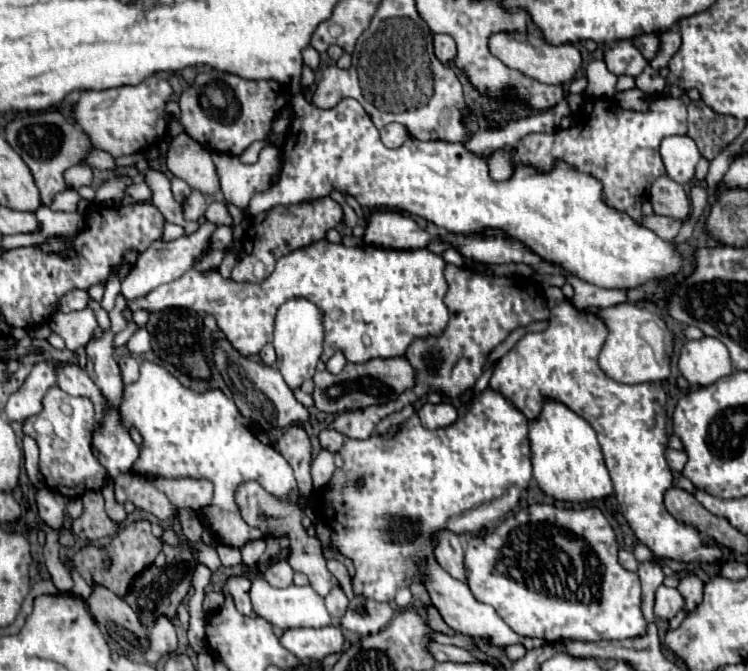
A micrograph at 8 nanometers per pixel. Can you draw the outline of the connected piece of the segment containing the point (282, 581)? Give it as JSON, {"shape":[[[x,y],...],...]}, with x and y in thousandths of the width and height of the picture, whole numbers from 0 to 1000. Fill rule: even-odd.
{"shape":[[[374,835],[369,838],[366,844],[358,844],[353,849],[353,864],[366,873],[366,876],[382,876],[390,870],[390,858],[393,858],[393,849],[388,846],[388,841],[382,835]]]}

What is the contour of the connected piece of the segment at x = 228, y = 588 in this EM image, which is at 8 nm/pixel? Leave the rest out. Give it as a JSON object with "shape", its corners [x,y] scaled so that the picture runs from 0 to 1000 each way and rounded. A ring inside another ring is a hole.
{"shape":[[[313,858],[313,861],[307,861],[307,864],[302,867],[299,879],[297,879],[297,885],[307,885],[307,888],[313,891],[316,906],[318,906],[324,915],[334,918],[334,915],[337,915],[337,900],[334,900],[332,882],[334,882],[334,861],[332,861],[332,858]]]}

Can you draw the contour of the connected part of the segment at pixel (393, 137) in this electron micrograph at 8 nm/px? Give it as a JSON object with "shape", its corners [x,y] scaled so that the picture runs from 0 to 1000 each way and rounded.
{"shape":[[[524,182],[516,191],[511,191],[508,203],[511,203],[511,212],[521,221],[532,221],[532,218],[537,218],[537,212],[543,212],[548,206],[543,188],[537,188],[532,182]]]}

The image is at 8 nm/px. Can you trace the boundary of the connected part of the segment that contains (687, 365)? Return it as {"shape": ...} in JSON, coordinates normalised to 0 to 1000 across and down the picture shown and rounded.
{"shape":[[[952,501],[920,507],[909,519],[906,551],[922,572],[947,575],[949,569],[957,569],[979,554],[973,519]]]}

